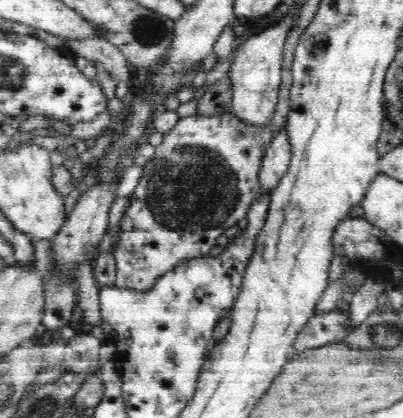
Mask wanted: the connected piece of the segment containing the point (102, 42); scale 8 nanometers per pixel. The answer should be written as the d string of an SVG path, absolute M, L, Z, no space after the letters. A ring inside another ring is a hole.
M87 37L87 39L67 39L65 45L74 56L85 57L92 62L100 61L105 71L113 78L129 82L130 67L127 58L117 46L105 37Z

